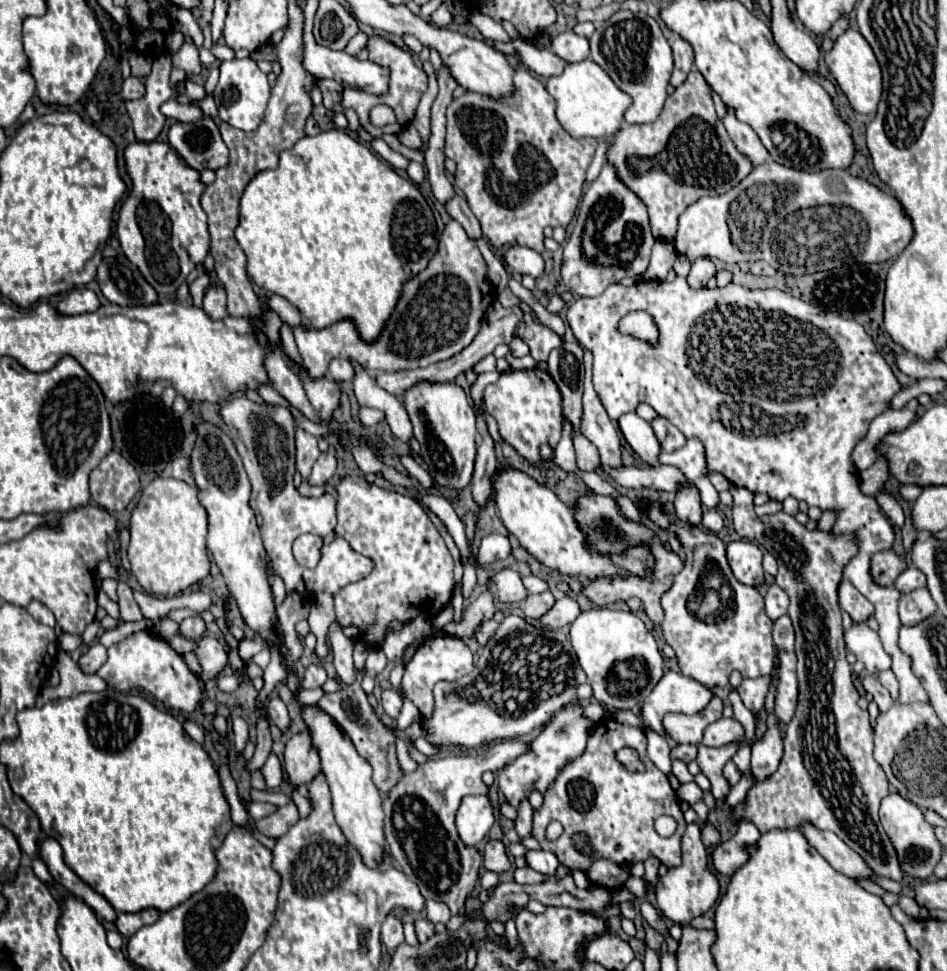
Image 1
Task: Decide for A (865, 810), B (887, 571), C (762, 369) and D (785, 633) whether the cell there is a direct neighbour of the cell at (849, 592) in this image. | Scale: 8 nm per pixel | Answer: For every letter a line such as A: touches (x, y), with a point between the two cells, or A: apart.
A: touches (837, 596)
B: apart
C: touches (861, 593)
D: apart

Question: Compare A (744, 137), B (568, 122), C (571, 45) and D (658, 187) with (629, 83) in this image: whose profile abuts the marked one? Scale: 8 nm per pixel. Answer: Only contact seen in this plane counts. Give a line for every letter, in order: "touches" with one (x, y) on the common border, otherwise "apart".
A: apart
B: touches (615, 85)
C: touches (589, 48)
D: touches (649, 122)

